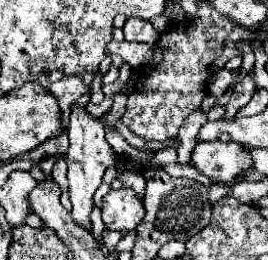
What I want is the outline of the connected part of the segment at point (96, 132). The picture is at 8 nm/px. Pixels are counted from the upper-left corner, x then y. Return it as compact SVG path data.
M73 105L71 107L71 117L69 117L69 127L67 127L67 135L69 135L69 151L65 155L65 161L69 165L69 199L71 199L71 215L79 225L85 225L85 229L91 227L89 221L89 213L93 209L93 193L97 191L97 187L101 185L103 173L107 167L117 163L117 153L111 149L111 145L105 139L105 127L97 117L91 117L83 105Z

